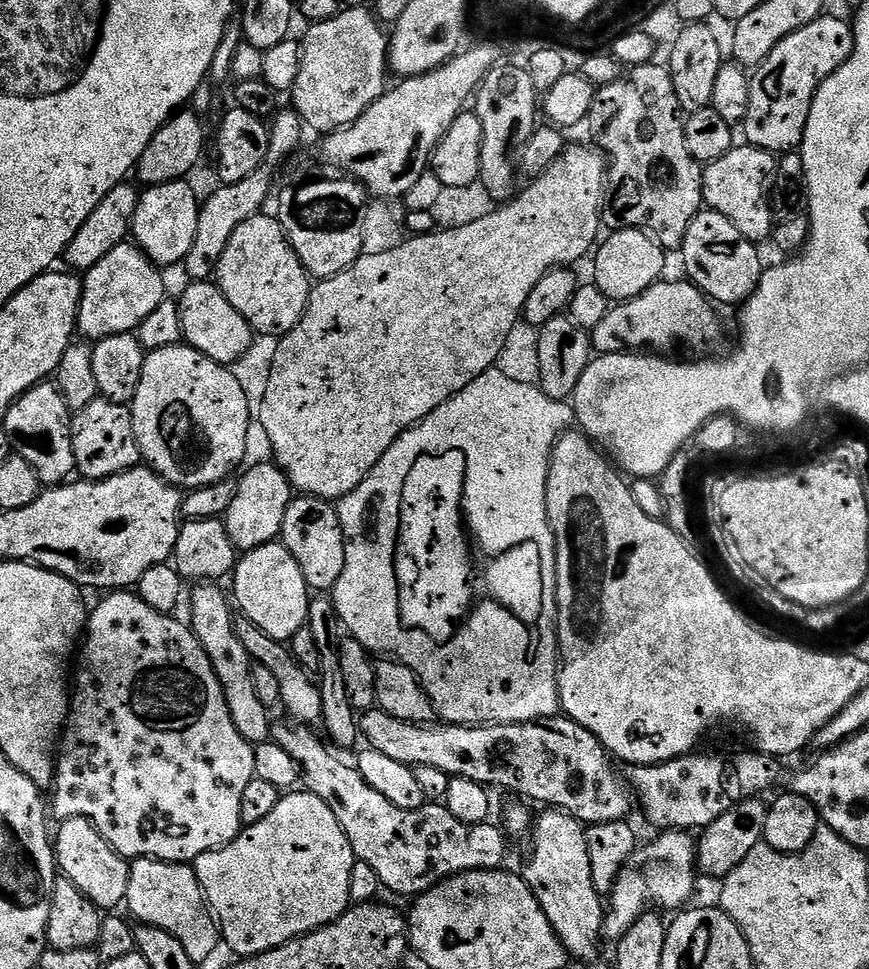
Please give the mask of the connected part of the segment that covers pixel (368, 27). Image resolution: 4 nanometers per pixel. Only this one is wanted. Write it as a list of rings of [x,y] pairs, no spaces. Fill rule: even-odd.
[[[348,8],[337,12],[334,18],[330,18],[326,22],[318,22],[311,25],[305,34],[304,40],[300,44],[300,65],[298,66],[298,76],[294,78],[292,83],[292,90],[290,93],[290,99],[292,99],[291,107],[299,114],[300,119],[304,121],[305,125],[309,129],[312,128],[319,134],[327,134],[329,132],[335,132],[338,128],[344,128],[347,124],[353,124],[359,116],[361,116],[367,108],[380,96],[384,95],[386,89],[389,87],[390,81],[390,69],[388,66],[388,42],[390,39],[389,33],[386,31],[385,25],[378,19],[375,11],[369,10],[368,12],[364,8]]]

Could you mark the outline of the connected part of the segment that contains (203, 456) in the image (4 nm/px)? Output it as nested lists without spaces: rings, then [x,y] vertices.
[[[187,343],[166,346],[145,355],[142,378],[130,407],[134,418],[134,438],[140,447],[143,463],[176,488],[191,490],[217,484],[229,479],[232,471],[243,465],[253,405],[234,378],[231,367],[206,358],[206,354],[188,347]]]

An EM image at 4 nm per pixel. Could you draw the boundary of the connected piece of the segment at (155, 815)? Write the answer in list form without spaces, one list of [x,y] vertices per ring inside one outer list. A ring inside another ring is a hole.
[[[112,590],[105,596],[108,596],[105,600],[97,602],[96,609],[93,607],[89,611],[86,635],[74,664],[76,684],[74,680],[74,687],[70,692],[68,722],[62,729],[62,739],[58,744],[56,778],[50,789],[51,815],[56,815],[57,821],[69,820],[75,816],[86,818],[100,831],[102,838],[110,842],[113,850],[129,862],[145,858],[167,860],[169,864],[195,862],[202,854],[226,846],[242,831],[242,794],[256,775],[255,747],[246,738],[242,738],[242,734],[238,734],[238,726],[234,726],[234,718],[230,718],[230,706],[226,706],[226,694],[219,678],[214,674],[214,666],[210,666],[210,658],[206,658],[206,650],[202,650],[191,627],[187,623],[179,624],[175,615],[150,610],[150,606],[146,606],[146,602],[142,602],[142,598],[135,591]]]

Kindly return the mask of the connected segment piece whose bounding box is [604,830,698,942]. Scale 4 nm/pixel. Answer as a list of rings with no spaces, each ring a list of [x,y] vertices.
[[[664,830],[659,833],[657,840],[652,840],[648,845],[637,847],[632,853],[631,860],[624,865],[620,877],[616,880],[616,886],[610,893],[610,907],[604,917],[604,931],[609,941],[615,942],[624,936],[630,926],[638,920],[643,912],[653,908],[676,908],[680,910],[689,903],[692,891],[696,888],[696,876],[698,877],[698,865],[696,854],[698,844],[692,840],[687,831]]]

